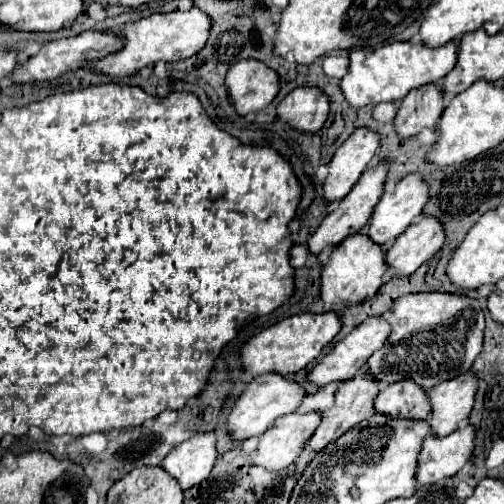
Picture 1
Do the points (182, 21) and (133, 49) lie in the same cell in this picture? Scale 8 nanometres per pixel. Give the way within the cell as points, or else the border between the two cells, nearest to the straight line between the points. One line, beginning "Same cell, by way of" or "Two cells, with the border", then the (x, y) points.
Same cell, by way of (159, 39)

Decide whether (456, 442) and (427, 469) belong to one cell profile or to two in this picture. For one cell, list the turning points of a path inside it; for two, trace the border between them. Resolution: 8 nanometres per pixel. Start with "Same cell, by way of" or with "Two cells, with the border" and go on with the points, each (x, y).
Same cell, by way of (433, 467)

